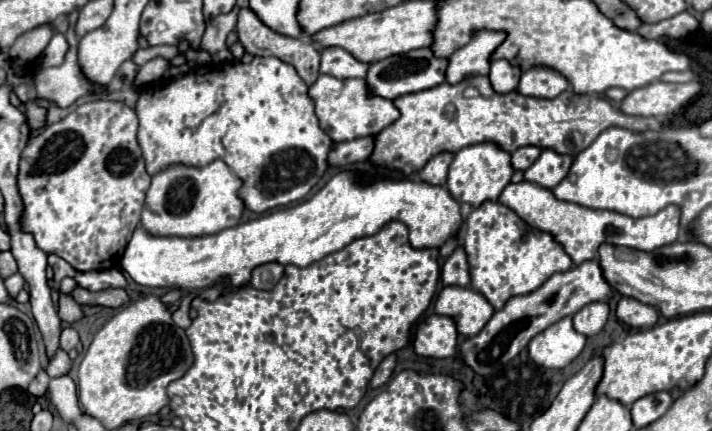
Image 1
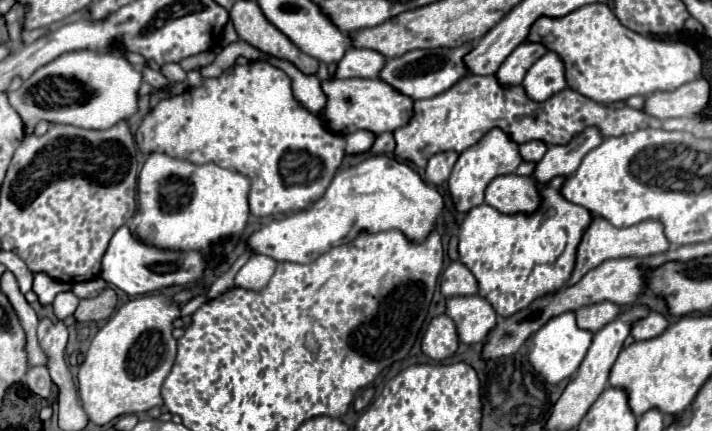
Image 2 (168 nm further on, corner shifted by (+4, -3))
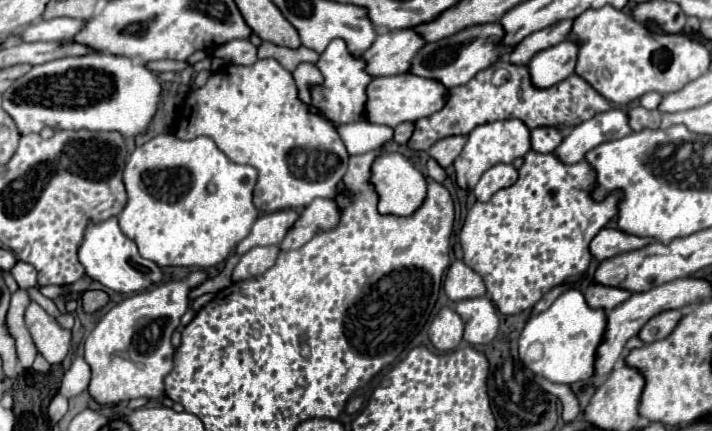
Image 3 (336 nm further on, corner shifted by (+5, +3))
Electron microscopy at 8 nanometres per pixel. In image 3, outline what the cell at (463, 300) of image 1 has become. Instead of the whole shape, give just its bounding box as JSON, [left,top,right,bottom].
[455,297,499,345]

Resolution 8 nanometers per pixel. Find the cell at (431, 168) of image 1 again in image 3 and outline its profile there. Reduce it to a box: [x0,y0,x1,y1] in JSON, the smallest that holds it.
[429,135,467,169]

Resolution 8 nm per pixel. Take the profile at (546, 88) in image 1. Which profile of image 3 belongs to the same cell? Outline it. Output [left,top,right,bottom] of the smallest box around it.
[527,41,577,89]

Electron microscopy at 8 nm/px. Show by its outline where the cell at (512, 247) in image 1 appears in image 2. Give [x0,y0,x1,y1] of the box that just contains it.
[460,177,592,317]

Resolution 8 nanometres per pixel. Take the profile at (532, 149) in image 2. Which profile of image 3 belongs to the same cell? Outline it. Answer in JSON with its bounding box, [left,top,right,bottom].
[531,127,563,153]

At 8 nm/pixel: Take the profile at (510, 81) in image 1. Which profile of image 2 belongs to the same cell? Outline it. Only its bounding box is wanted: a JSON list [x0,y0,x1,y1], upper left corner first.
[496,41,548,87]

